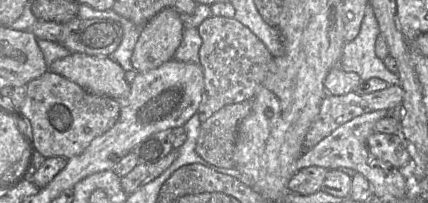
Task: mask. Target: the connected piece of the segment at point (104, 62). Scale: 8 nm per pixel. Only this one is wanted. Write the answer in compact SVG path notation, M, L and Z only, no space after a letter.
M71 53L52 62L48 70L62 75L93 94L113 99L127 97L131 89L131 84L125 79L126 72L109 56Z

